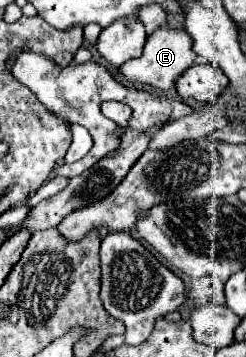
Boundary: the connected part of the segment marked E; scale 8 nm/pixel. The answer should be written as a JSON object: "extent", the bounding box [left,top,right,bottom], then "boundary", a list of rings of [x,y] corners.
{"extent":[119,27,195,89],"boundary":[[[163,27],[155,31],[153,35],[147,37],[143,55],[139,59],[127,61],[119,71],[125,81],[129,83],[141,83],[141,85],[151,85],[155,89],[171,89],[177,83],[177,77],[181,77],[193,63],[195,63],[195,53],[191,51],[191,37],[187,35],[185,29],[171,29]]]}

